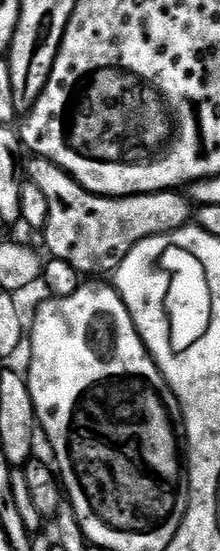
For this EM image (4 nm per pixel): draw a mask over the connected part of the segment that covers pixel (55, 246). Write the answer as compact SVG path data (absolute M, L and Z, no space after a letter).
M33 156L31 160L26 165L27 180L36 185L38 191L46 195L46 203L50 203L48 222L42 230L49 254L70 263L70 267L77 269L81 275L111 274L138 243L154 235L182 229L193 220L193 206L183 192L103 197L101 193L92 193L79 185L65 169L59 169L50 159Z

